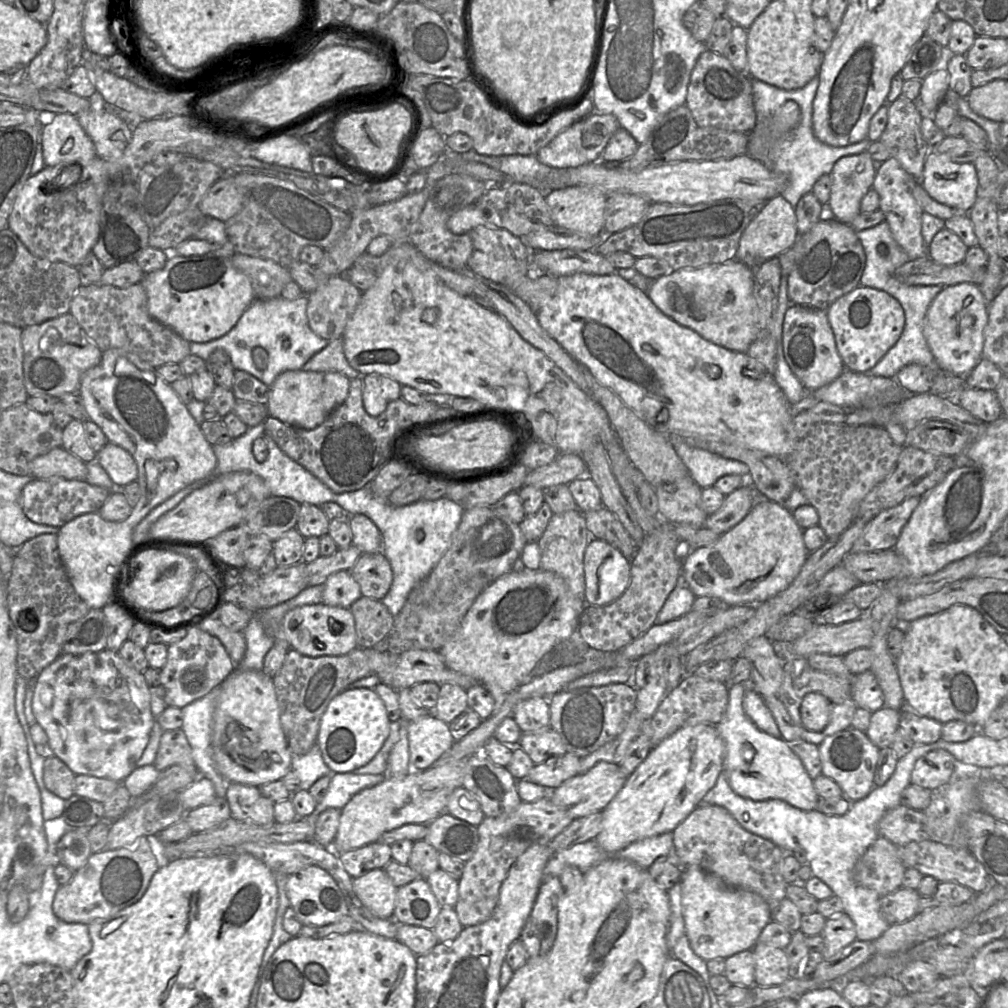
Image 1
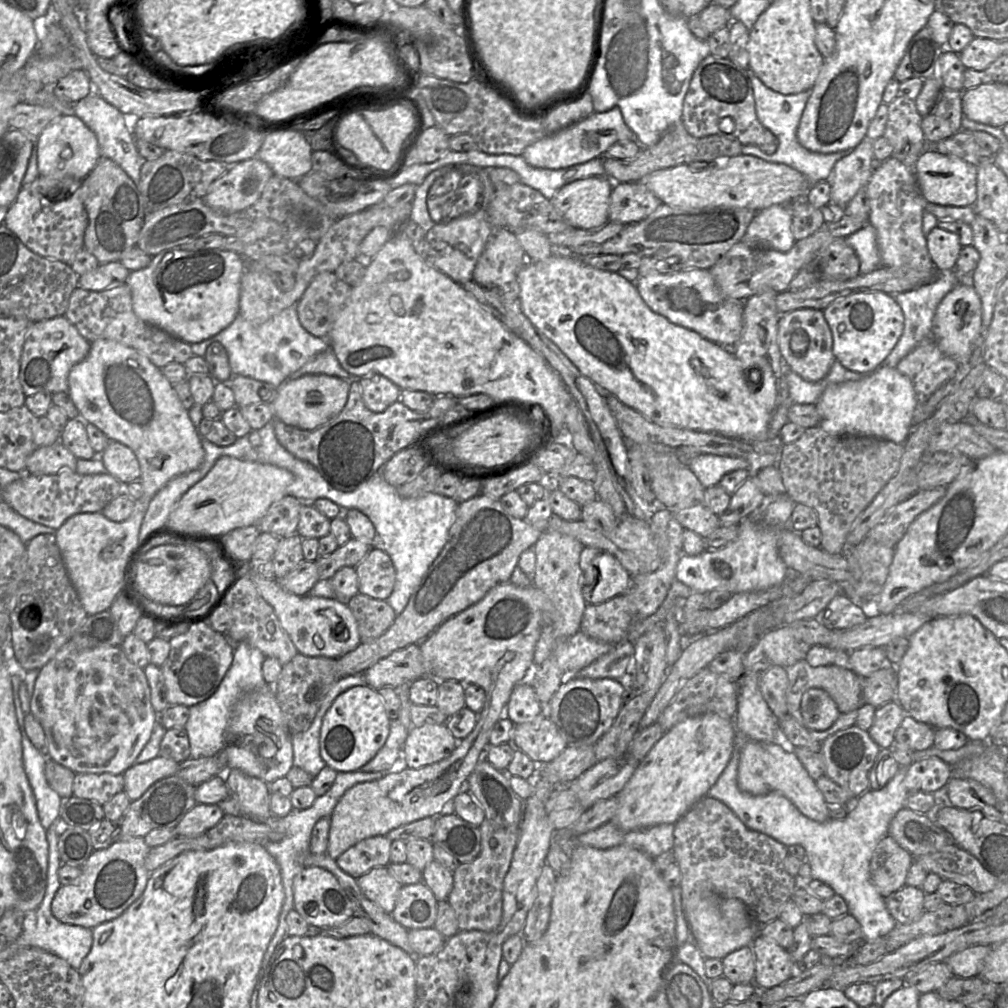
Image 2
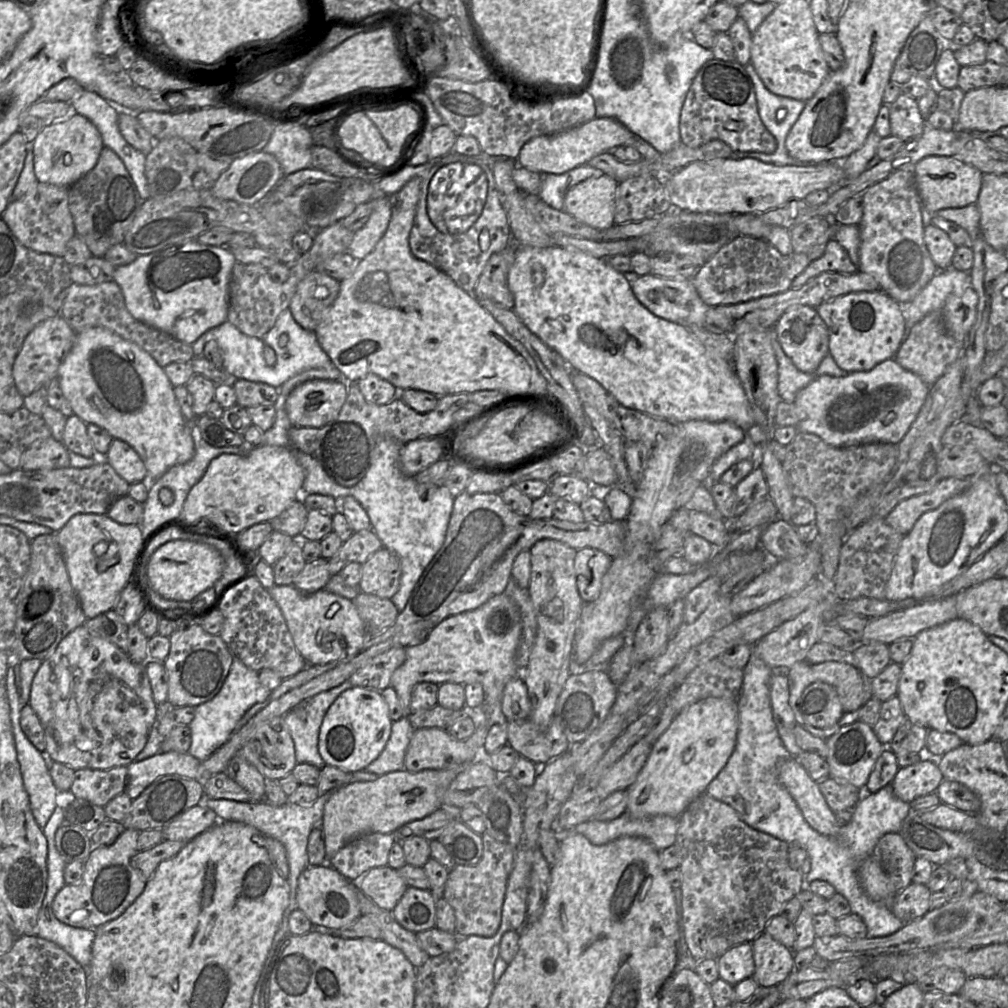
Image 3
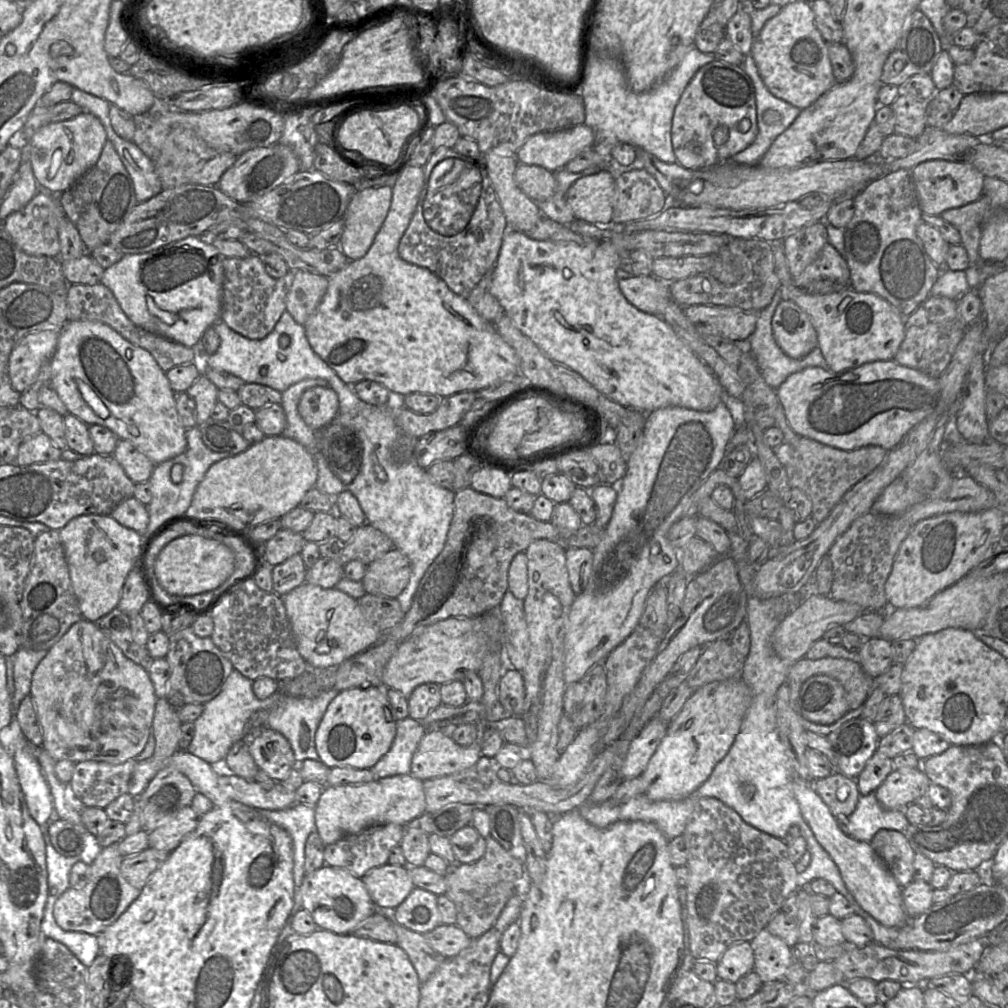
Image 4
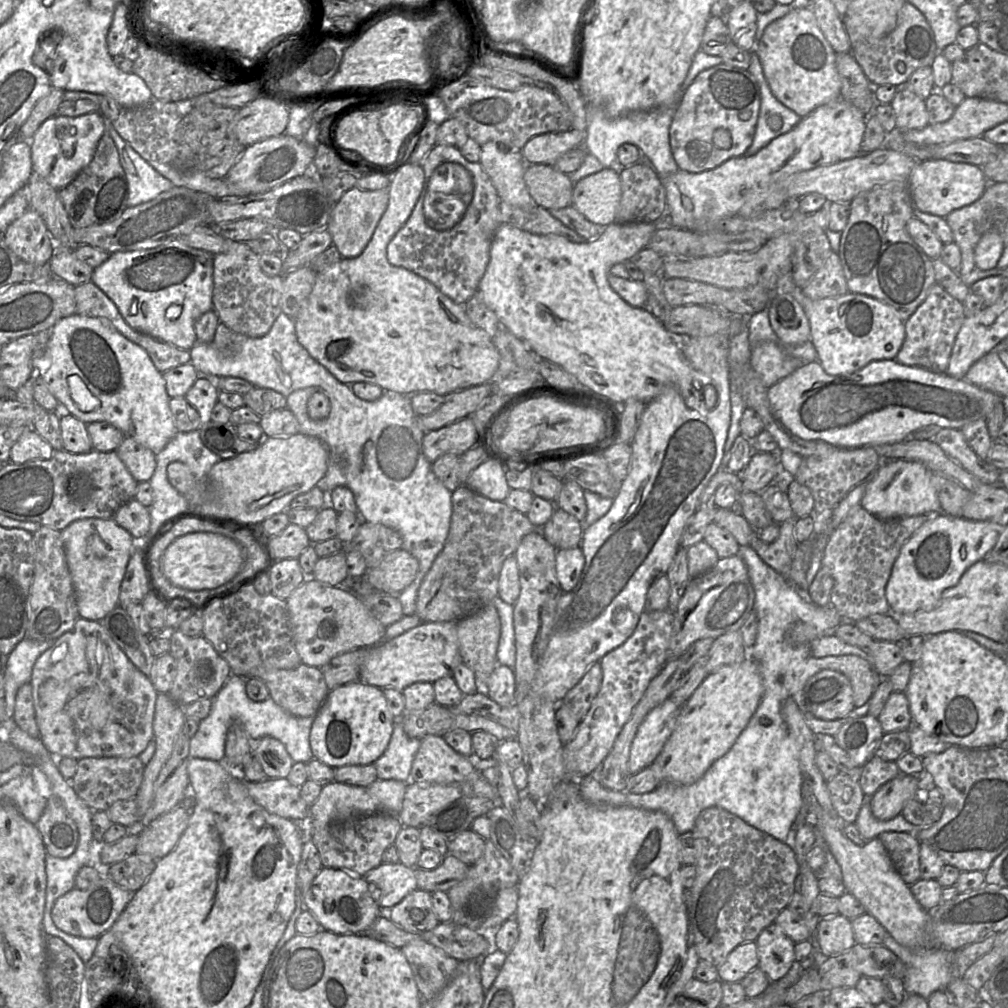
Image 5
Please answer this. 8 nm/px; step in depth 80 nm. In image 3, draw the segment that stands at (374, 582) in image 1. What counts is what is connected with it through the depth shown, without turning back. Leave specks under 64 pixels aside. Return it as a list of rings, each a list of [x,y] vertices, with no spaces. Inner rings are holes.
[[[383,547],[361,565],[359,589],[366,594],[391,599],[400,587],[401,572],[399,558]]]

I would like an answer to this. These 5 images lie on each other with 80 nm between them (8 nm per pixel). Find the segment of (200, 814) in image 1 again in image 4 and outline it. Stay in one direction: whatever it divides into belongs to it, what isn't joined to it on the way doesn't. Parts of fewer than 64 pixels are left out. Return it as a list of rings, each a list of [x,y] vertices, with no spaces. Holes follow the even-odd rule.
[[[190,806],[182,808],[168,822],[148,833],[149,847],[171,853],[186,835],[195,830],[199,818]]]

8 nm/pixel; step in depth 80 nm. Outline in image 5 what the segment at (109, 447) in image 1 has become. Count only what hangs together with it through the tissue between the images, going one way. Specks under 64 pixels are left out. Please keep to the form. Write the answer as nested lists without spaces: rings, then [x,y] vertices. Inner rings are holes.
[[[125,437],[116,452],[138,483],[151,479],[156,469],[156,455],[152,450]]]

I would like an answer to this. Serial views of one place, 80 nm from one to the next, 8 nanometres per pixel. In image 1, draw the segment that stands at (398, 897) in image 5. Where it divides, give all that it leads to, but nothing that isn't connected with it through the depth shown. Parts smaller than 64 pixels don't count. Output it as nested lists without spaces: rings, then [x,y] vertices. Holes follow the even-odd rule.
[[[373,869],[353,878],[353,889],[361,903],[376,917],[394,919],[397,887],[384,869]]]

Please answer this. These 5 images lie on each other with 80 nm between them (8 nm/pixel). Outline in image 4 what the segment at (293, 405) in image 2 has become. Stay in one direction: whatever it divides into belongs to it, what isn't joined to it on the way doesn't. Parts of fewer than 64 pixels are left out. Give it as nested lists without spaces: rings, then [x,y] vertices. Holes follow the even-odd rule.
[[[315,386],[305,390],[298,403],[300,416],[313,430],[320,430],[330,424],[338,410],[338,395],[330,386]]]

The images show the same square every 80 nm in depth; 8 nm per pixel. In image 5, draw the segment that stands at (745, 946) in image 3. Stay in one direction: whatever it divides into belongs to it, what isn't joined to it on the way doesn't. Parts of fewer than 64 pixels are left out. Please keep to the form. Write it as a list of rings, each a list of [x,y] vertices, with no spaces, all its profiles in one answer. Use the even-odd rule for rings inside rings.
[[[755,941],[742,943],[735,947],[725,962],[717,967],[718,979],[722,982],[740,982],[758,967],[758,954]]]

